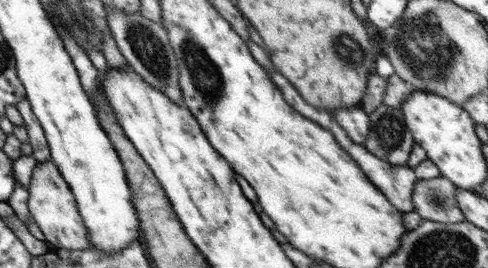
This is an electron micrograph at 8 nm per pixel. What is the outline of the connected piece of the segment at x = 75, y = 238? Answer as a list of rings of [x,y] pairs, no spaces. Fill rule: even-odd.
[[[51,159],[37,162],[27,188],[29,191],[27,204],[31,216],[45,235],[45,241],[51,250],[87,250],[91,247],[87,227],[78,211],[74,194]]]

